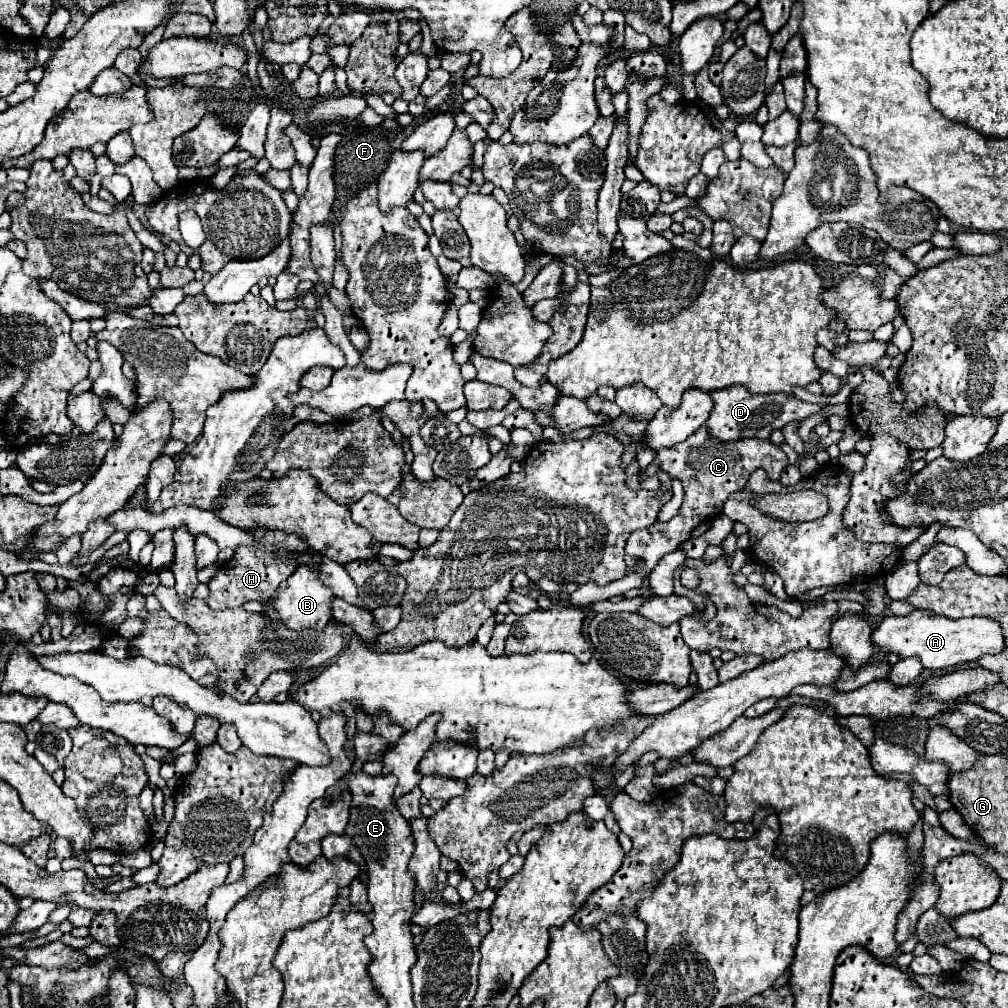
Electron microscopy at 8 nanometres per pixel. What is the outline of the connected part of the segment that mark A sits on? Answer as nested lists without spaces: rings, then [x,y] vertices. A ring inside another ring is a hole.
[[[914,610],[910,616],[888,616],[872,632],[872,642],[884,652],[896,652],[902,658],[916,656],[928,670],[946,670],[958,664],[976,662],[984,654],[1000,654],[1004,648],[1002,628],[996,620],[974,616],[974,618],[942,618],[932,612]]]

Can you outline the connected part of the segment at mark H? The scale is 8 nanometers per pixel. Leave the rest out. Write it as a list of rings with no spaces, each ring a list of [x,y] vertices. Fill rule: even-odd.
[[[252,528],[250,534],[258,542],[258,546],[238,546],[230,562],[226,562],[208,582],[210,596],[204,600],[214,610],[228,610],[228,608],[242,608],[246,602],[270,602],[276,596],[276,588],[282,580],[286,580],[294,568],[298,568],[296,558],[282,560],[276,556],[278,550],[286,550],[290,554],[304,554],[310,550],[308,542],[298,534],[288,534],[282,530],[268,530],[268,528]]]

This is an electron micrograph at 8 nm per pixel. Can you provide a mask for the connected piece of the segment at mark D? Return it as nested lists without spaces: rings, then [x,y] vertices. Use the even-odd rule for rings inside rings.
[[[730,386],[730,388],[722,388],[712,392],[712,400],[714,400],[714,410],[710,414],[710,418],[706,420],[710,434],[716,436],[716,440],[720,442],[734,442],[740,438],[768,438],[772,434],[772,430],[782,428],[784,424],[792,422],[792,420],[804,420],[810,414],[818,412],[818,414],[826,414],[828,416],[840,416],[840,418],[848,418],[848,404],[810,404],[810,402],[802,402],[798,398],[794,398],[792,394],[752,394],[748,392],[744,386]]]

